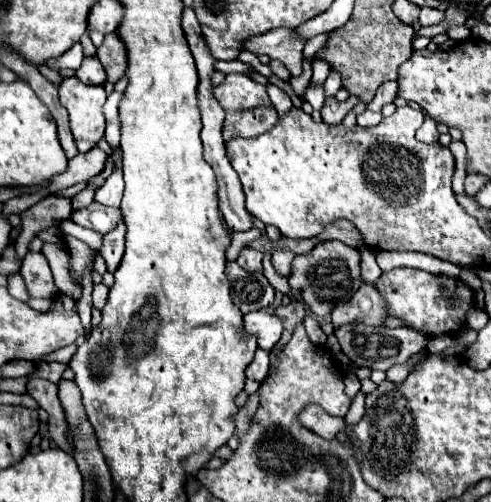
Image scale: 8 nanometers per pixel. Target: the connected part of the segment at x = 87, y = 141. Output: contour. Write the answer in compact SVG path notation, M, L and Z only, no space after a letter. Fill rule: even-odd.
M71 76L61 82L59 98L69 110L71 132L79 152L91 150L105 134L105 118L101 108L107 100L107 94L103 86L89 86L77 76Z

